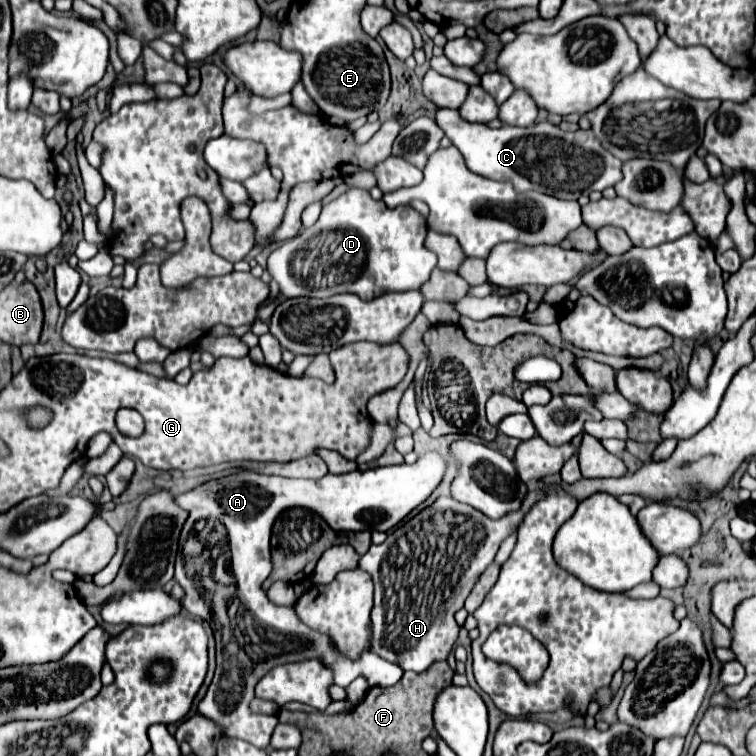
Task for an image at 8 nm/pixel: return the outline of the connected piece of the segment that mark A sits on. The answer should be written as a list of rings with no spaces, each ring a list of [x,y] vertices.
[[[426,453],[412,465],[394,465],[394,467],[376,467],[368,471],[352,471],[344,475],[332,475],[328,473],[322,479],[286,479],[286,477],[274,477],[274,475],[260,475],[254,471],[240,471],[236,475],[230,475],[220,481],[210,481],[206,485],[200,485],[198,489],[178,495],[176,501],[188,511],[186,529],[194,527],[194,533],[190,533],[190,541],[186,545],[180,545],[180,553],[184,557],[178,557],[176,561],[176,581],[184,587],[184,609],[204,621],[208,621],[214,627],[212,611],[204,597],[206,593],[198,593],[198,589],[192,585],[192,579],[186,575],[186,565],[192,563],[192,559],[198,559],[198,555],[206,553],[208,563],[214,563],[220,559],[222,549],[222,533],[228,533],[230,537],[230,559],[232,573],[236,579],[236,597],[246,607],[246,613],[250,613],[250,627],[256,627],[254,621],[264,629],[264,639],[260,639],[262,651],[252,651],[248,657],[238,661],[234,655],[228,655],[228,649],[224,647],[224,641],[230,641],[230,649],[238,649],[240,643],[236,641],[248,641],[248,629],[238,625],[232,629],[232,639],[228,639],[228,631],[224,629],[224,635],[218,629],[214,629],[214,635],[218,639],[218,667],[212,679],[212,685],[206,693],[206,697],[198,705],[198,713],[206,719],[214,721],[220,727],[220,735],[224,737],[238,737],[242,741],[252,743],[258,749],[268,751],[270,749],[270,737],[274,733],[274,727],[278,725],[277,715],[258,715],[250,709],[250,701],[254,699],[254,687],[256,683],[268,673],[272,667],[282,663],[298,663],[308,659],[322,661],[334,675],[334,683],[340,687],[348,687],[356,677],[364,677],[370,687],[392,687],[402,677],[402,669],[398,665],[376,657],[370,651],[364,651],[354,663],[350,657],[346,657],[342,651],[336,649],[336,645],[330,641],[328,635],[318,633],[316,629],[302,623],[302,619],[296,613],[296,605],[290,607],[278,607],[270,603],[266,593],[262,591],[264,579],[272,571],[270,561],[270,531],[272,523],[278,517],[278,511],[288,507],[306,507],[314,509],[318,515],[326,519],[326,523],[334,531],[390,531],[396,527],[412,509],[416,509],[420,503],[424,503],[432,491],[442,483],[446,475],[446,459],[440,453]]]

